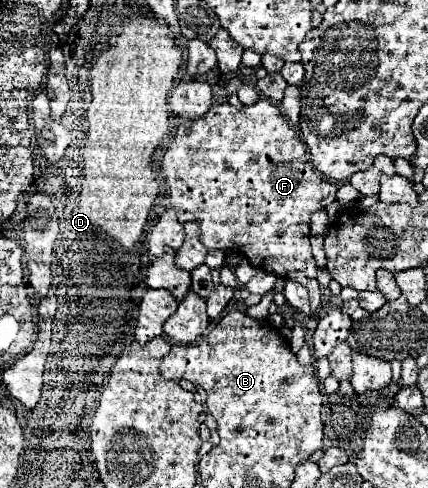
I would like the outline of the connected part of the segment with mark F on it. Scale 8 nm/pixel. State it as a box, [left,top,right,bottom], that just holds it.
[161,99,337,277]

